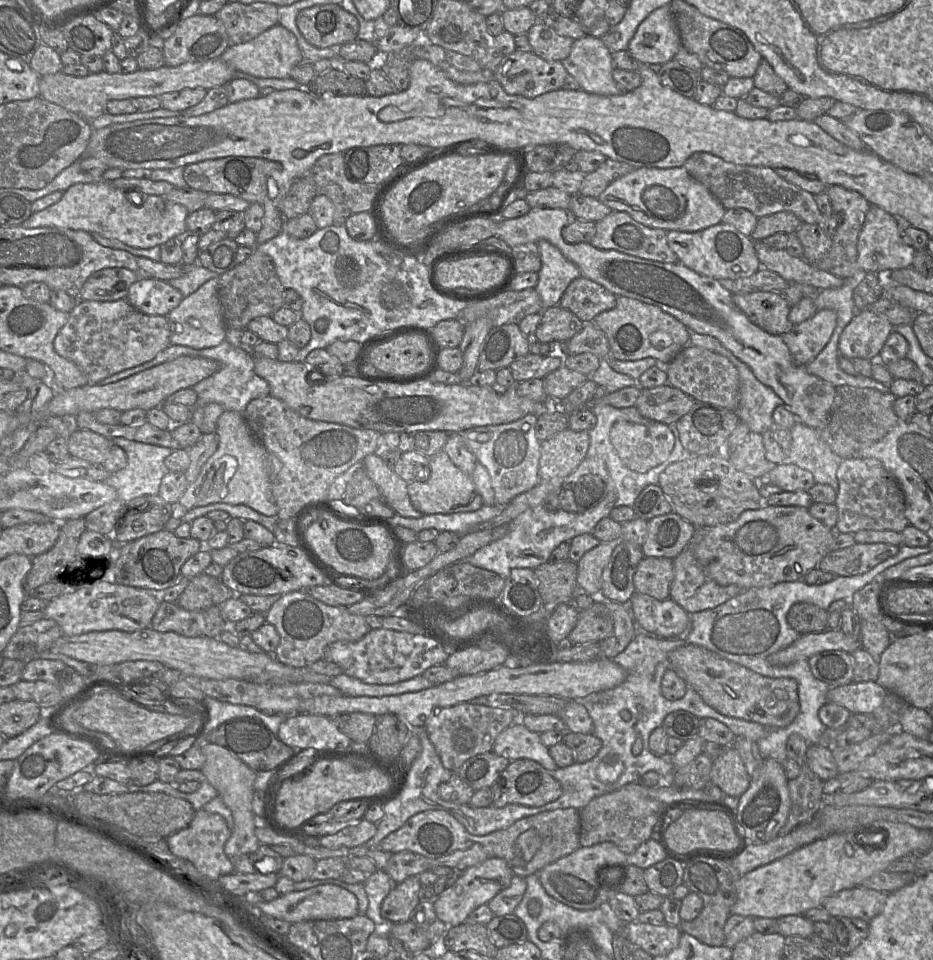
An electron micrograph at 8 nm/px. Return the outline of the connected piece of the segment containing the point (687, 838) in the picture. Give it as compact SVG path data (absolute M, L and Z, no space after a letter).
M687 810L663 832L668 848L679 854L688 854L701 849L732 851L742 844L742 835L730 813L724 810Z

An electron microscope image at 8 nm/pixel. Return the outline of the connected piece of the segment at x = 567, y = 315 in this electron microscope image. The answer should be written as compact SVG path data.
M560 305L543 309L541 316L535 332L535 338L541 342L567 342L584 326L575 314Z

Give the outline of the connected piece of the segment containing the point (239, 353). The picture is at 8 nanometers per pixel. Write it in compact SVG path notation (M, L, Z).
M224 340L216 347L204 349L193 349L181 345L171 345L165 350L159 352L151 361L134 368L123 370L108 378L105 378L99 382L99 385L117 382L181 356L203 357L212 359L219 363L219 370L217 372L205 378L192 388L197 395L197 404L195 407L204 407L210 403L217 403L223 407L224 411L236 411L243 414L251 400L270 395L270 387L268 382L259 377L254 371L253 354L233 346L227 340Z

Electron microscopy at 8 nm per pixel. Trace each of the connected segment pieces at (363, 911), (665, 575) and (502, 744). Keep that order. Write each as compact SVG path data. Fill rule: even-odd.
M376 870L373 874L369 875L364 884L347 884L340 879L326 879L326 880L306 880L294 884L295 891L302 891L313 888L319 885L332 884L337 885L343 889L353 893L358 900L358 915L367 916L371 919L378 929L390 928L392 923L389 923L380 914L381 904L389 892L393 889L396 883L390 878L385 870Z
M644 556L634 575L634 586L638 593L657 600L666 600L670 598L673 580L673 559Z
M523 716L514 725L504 729L495 739L492 751L510 761L527 758L541 764L549 772L558 766L551 757L549 749L542 744L540 734L530 731L523 724Z

